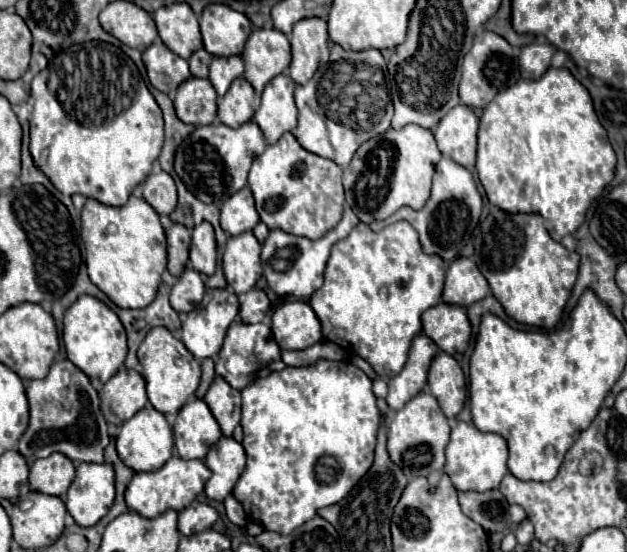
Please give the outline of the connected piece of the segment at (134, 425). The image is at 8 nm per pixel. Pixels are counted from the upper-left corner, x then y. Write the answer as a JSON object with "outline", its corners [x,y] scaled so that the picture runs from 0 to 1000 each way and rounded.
{"outline":[[[236,730],[211,759],[195,766],[191,788],[185,792],[185,813],[188,813],[195,839],[201,839],[201,846],[214,853],[252,853],[274,828],[274,813],[278,813],[274,777],[265,755]]]}

